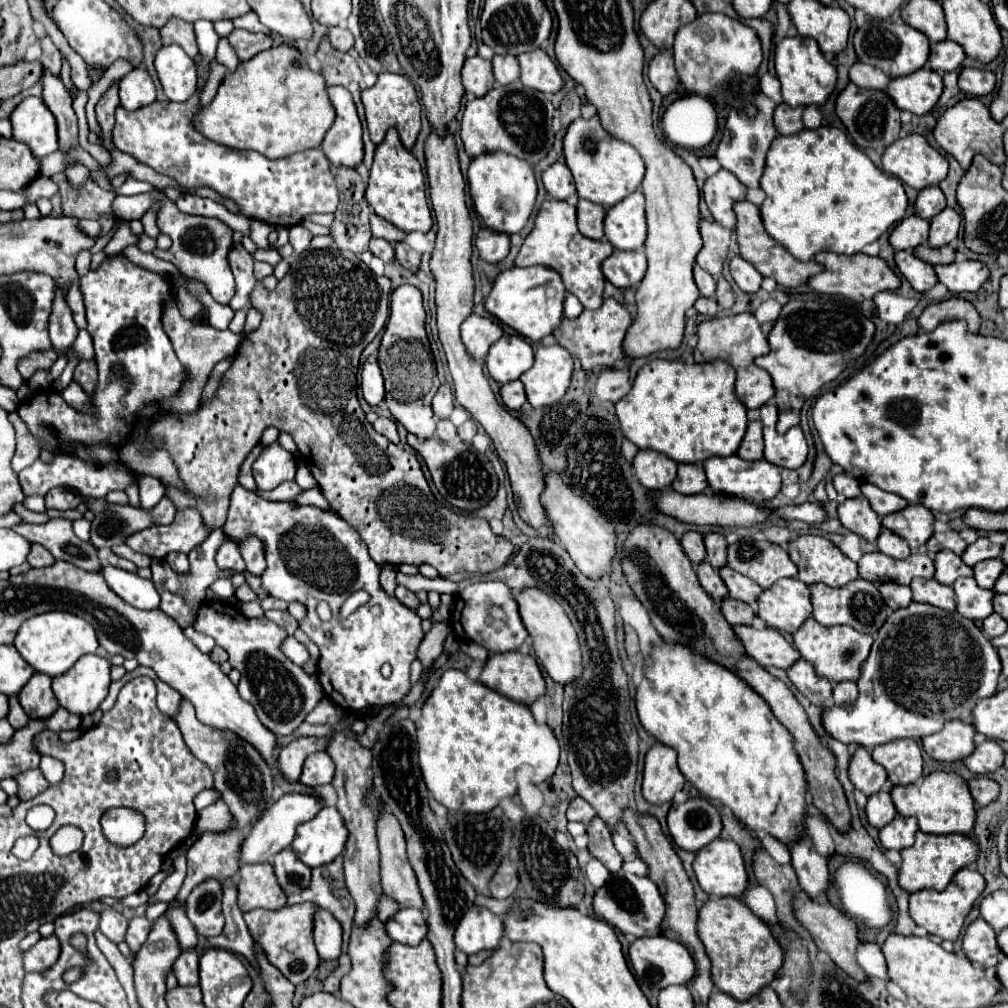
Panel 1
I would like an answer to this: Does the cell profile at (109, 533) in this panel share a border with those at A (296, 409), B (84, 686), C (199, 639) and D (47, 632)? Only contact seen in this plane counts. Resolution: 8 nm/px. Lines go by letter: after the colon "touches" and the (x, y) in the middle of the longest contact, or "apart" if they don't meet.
A: touches (171, 501)
B: apart
C: apart
D: apart

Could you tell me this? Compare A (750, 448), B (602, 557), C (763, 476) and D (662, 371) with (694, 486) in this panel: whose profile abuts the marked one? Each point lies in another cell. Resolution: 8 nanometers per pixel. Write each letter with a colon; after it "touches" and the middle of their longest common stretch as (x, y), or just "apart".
A: apart
B: apart
C: touches (706, 476)
D: touches (690, 464)

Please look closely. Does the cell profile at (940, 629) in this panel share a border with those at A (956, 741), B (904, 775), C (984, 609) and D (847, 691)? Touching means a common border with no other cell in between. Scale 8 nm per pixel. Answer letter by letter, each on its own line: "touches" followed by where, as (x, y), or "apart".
A: touches (941, 728)
B: touches (895, 739)
C: touches (964, 617)
D: touches (854, 699)

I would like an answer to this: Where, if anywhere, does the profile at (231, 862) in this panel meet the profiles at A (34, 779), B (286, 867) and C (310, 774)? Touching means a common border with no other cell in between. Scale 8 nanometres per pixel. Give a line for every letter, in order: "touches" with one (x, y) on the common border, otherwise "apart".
A: apart
B: apart
C: apart

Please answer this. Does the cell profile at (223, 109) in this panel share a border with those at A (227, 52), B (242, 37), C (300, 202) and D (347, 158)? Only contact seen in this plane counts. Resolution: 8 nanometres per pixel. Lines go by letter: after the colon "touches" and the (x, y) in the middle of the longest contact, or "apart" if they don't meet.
A: touches (235, 68)
B: touches (255, 54)
C: touches (243, 149)
D: touches (334, 112)

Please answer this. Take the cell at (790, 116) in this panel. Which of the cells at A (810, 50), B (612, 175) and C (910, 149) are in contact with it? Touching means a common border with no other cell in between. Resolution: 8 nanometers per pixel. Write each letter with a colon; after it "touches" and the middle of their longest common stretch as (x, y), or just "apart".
A: touches (792, 105)
B: apart
C: apart

